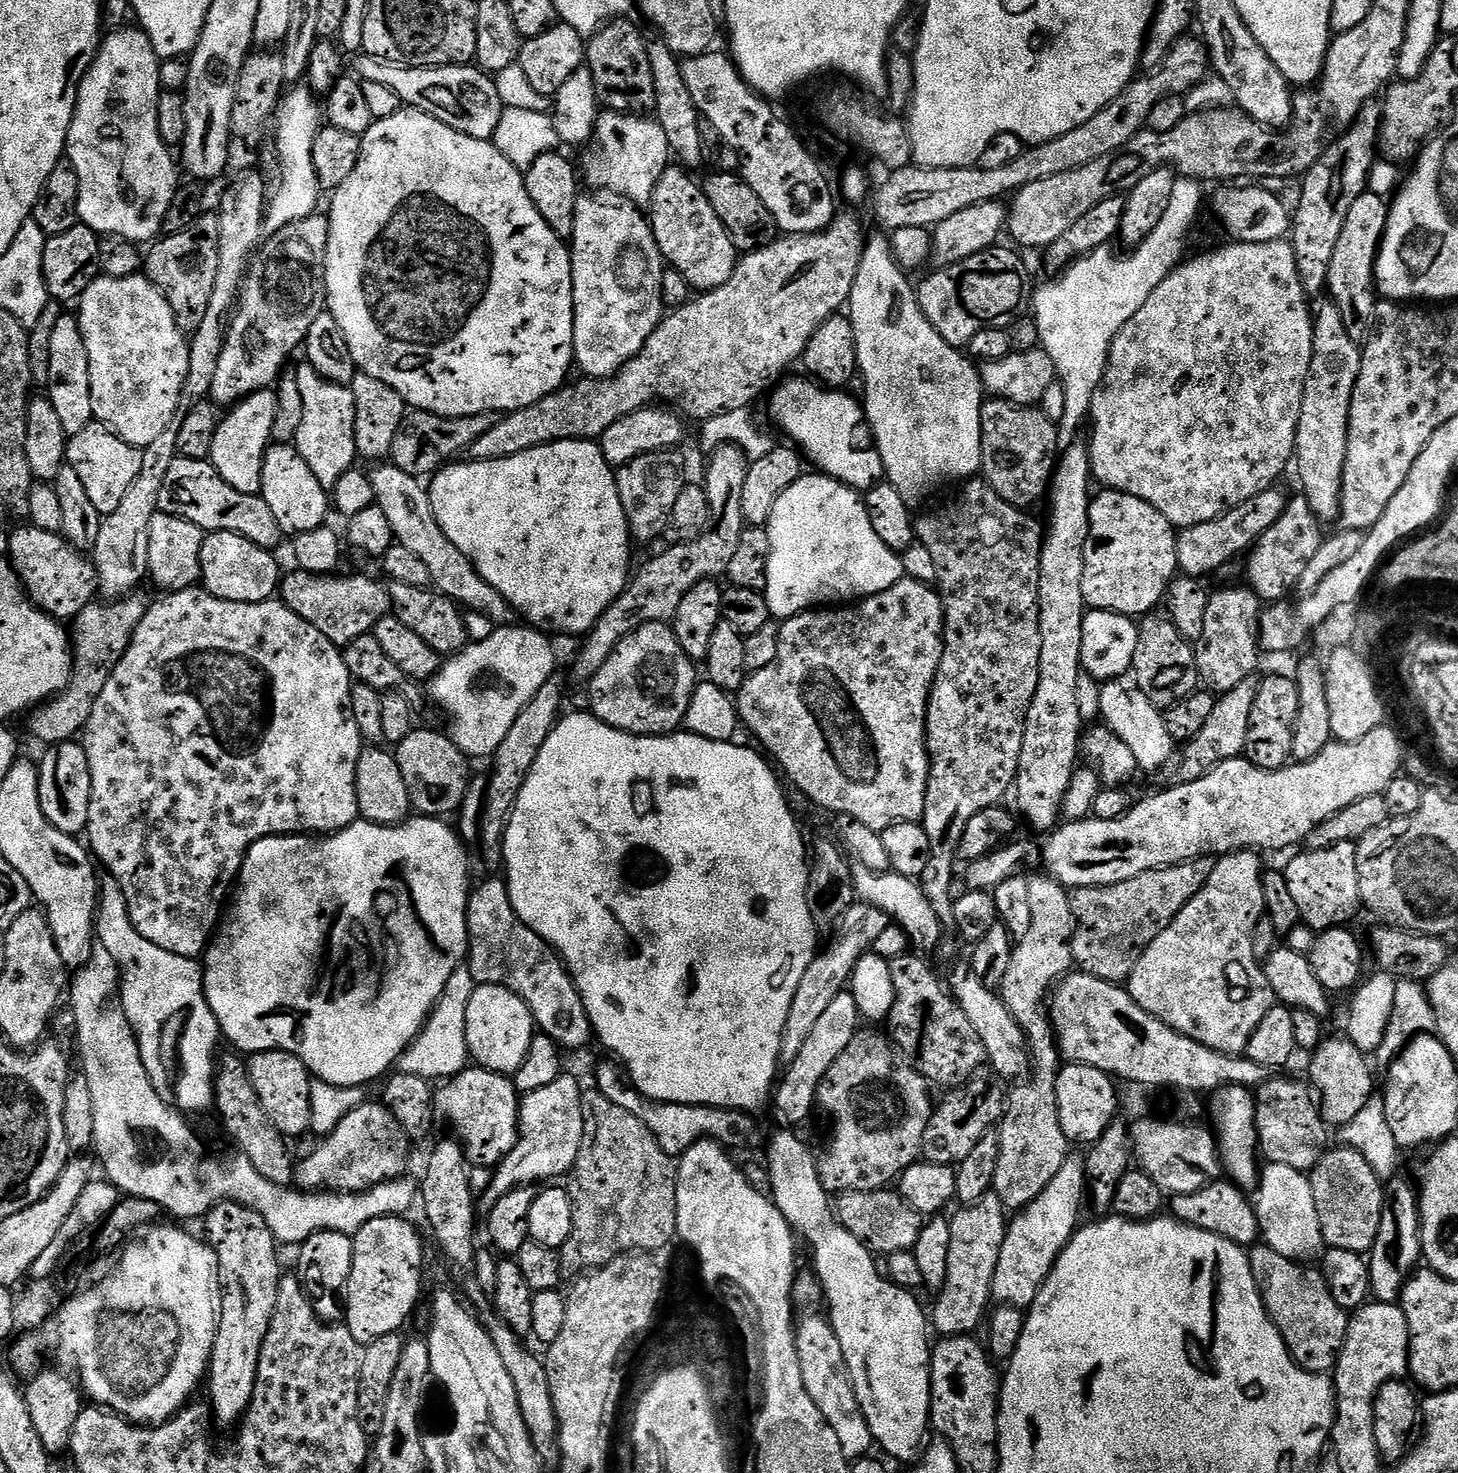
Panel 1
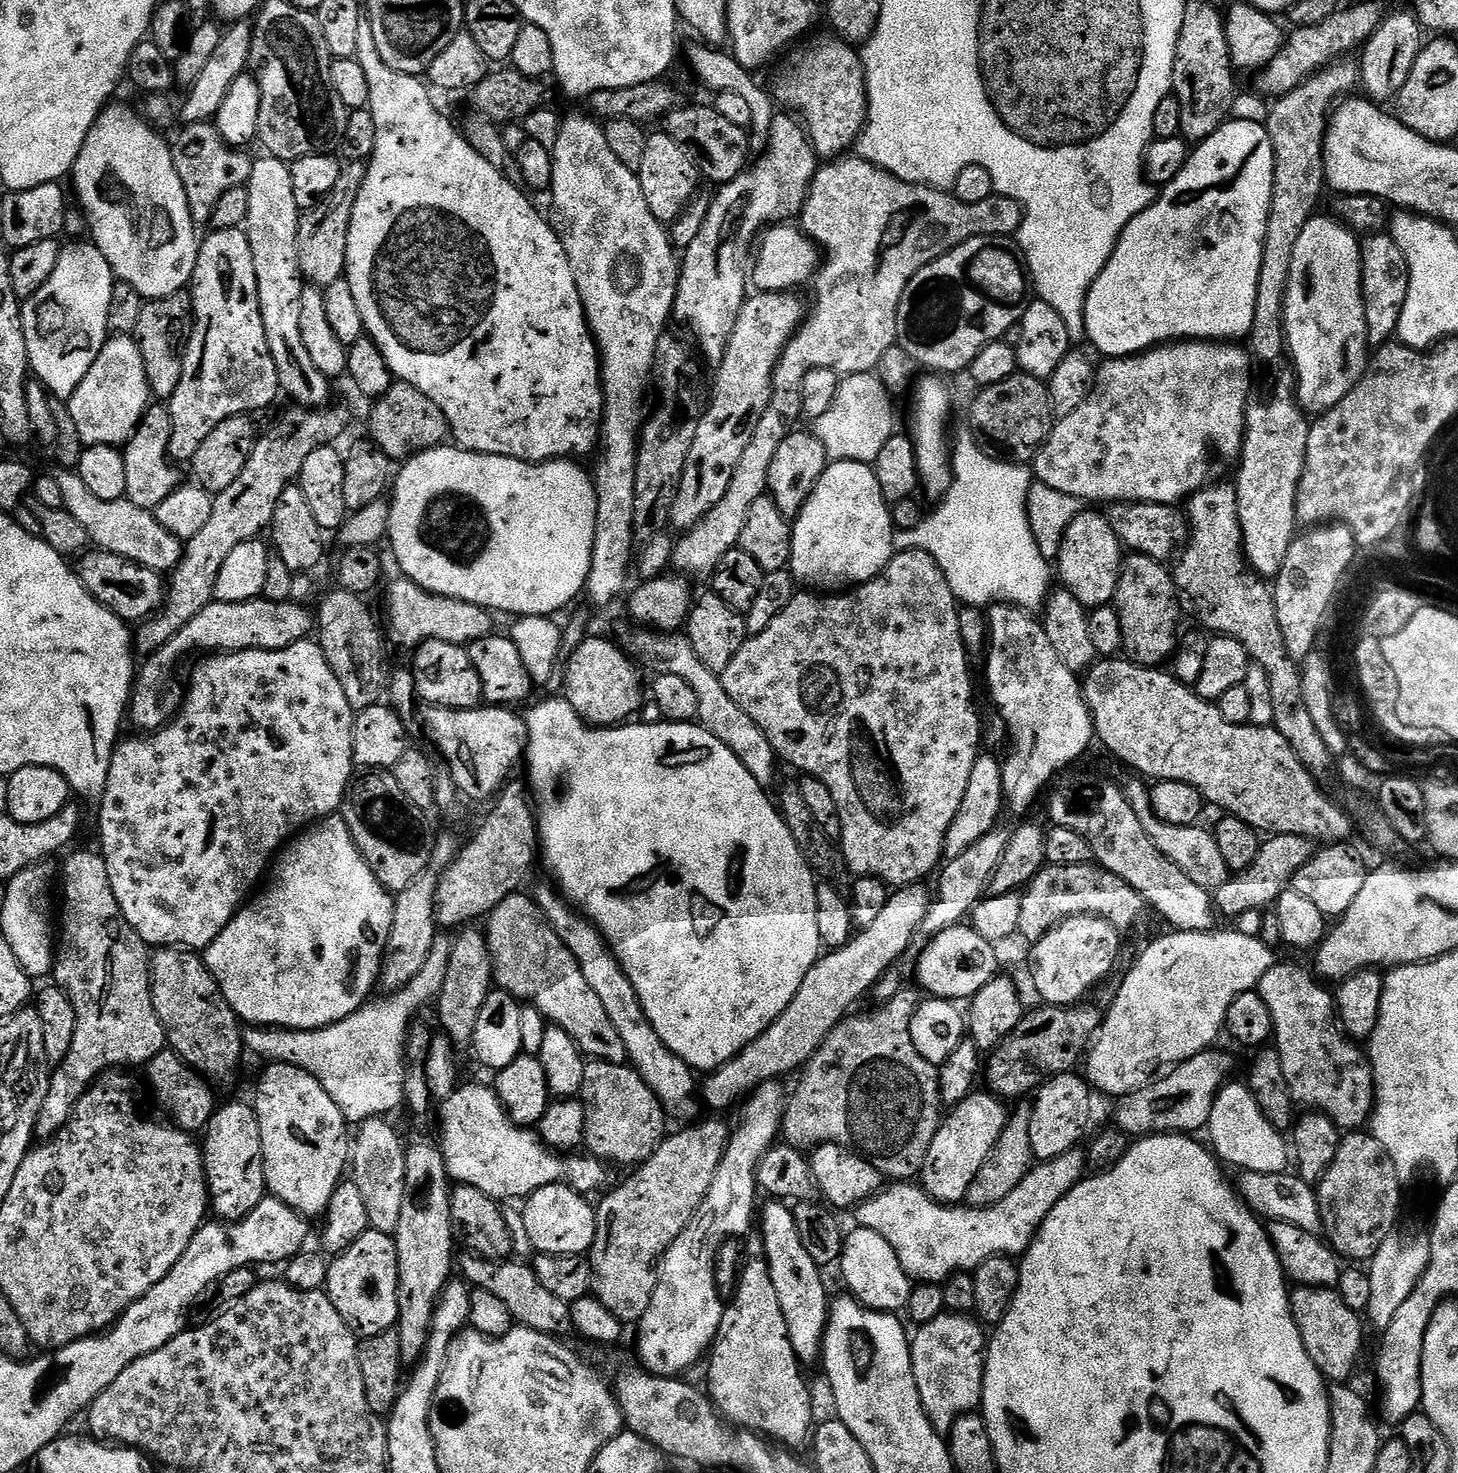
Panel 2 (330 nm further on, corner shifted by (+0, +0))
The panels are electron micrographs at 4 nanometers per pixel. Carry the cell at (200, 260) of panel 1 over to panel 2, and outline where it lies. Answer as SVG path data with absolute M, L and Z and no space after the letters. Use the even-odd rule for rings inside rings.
M187 291L176 292L161 300L150 300L143 305L134 336L143 355L151 391L158 397L170 398L182 382L184 354L192 337L192 297Z

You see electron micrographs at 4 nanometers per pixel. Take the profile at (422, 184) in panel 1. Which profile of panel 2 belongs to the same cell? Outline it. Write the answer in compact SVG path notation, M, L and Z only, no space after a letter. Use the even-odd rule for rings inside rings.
M362 14L358 18L358 50L356 51L355 60L362 66L362 70L366 70L366 82L370 82L370 98L368 99L368 111L372 112L374 118L374 127L377 131L374 135L373 152L370 159L367 161L368 169L364 175L362 182L362 190L358 190L358 198L354 202L354 210L350 218L350 230L346 238L346 266L344 267L346 279L350 282L350 290L354 290L354 302L358 302L358 314L362 314L362 322L364 323L365 333L378 346L378 350L382 350L382 354L386 358L386 362L390 366L393 377L397 381L414 386L418 390L422 390L422 394L426 394L426 398L430 398L430 402L434 402L434 406L440 408L440 415L446 421L447 427L450 429L452 436L457 445L463 448L466 452L480 452L484 456L509 456L515 460L526 460L533 464L543 464L546 460L562 460L565 458L581 458L580 456L588 456L597 451L600 442L600 425L604 422L604 385L602 383L602 369L600 367L600 354L596 347L595 340L592 339L592 332L588 328L588 316L584 313L584 303L578 294L578 286L574 282L574 270L570 266L570 258L566 258L566 250L562 246L562 242L558 238L555 227L551 223L548 224L540 217L540 212L523 196L521 189L512 185L503 177L498 170L494 170L489 162L480 157L475 150L468 144L465 137L462 135L461 129L455 128L442 113L436 109L436 104L432 101L433 93L430 91L429 85L425 83L420 76L411 76L410 74L402 74L398 70L390 70L390 66L386 66L386 62L382 62L382 58L378 54L378 50L374 46L374 30L372 29L372 20L367 14Z

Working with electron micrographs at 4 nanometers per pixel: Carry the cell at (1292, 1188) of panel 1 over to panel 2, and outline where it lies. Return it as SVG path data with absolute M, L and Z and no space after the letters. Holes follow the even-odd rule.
M1296 1286L1290 1292L1292 1317L1302 1334L1302 1342L1314 1362L1314 1366L1332 1382L1348 1382L1356 1372L1360 1351L1364 1348L1365 1321L1361 1313L1350 1310L1342 1302L1339 1291L1331 1288L1305 1288Z

